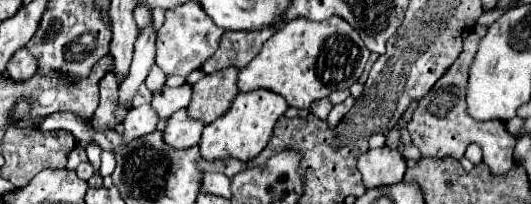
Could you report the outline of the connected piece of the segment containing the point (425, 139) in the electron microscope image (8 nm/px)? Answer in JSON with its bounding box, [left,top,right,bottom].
[407,25,515,173]

